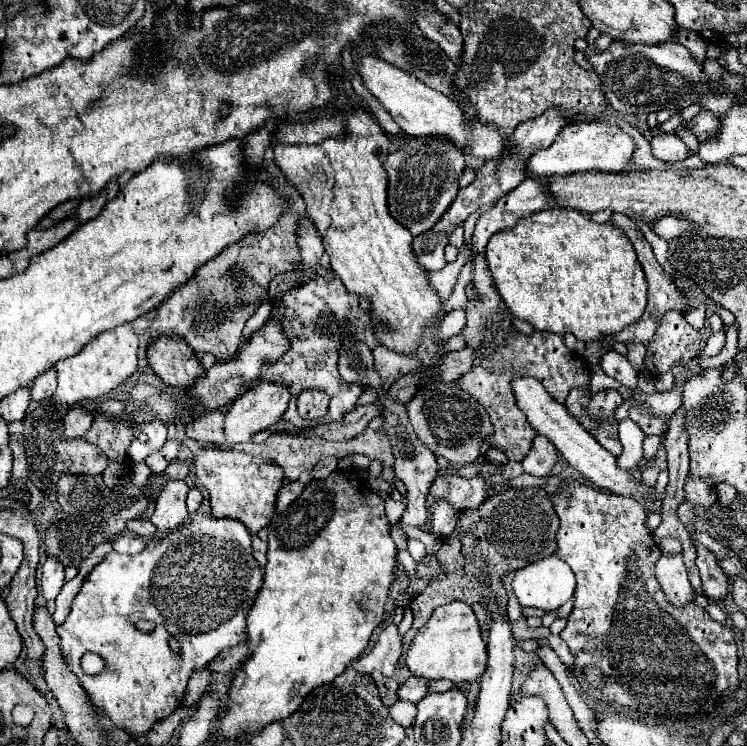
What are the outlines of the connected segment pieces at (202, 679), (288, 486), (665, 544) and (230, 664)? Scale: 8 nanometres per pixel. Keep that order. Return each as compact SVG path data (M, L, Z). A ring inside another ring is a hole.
M208 668L194 672L194 676L188 680L188 688L186 688L186 696L184 696L184 704L186 706L196 706L198 700L210 692L212 686L212 672Z
M284 480L282 482L282 488L278 490L278 500L276 500L276 512L284 512L288 508L290 502L294 502L300 492L304 490L304 484L302 482L290 482L290 480Z
M668 536L668 538L662 538L662 542L660 542L660 550L662 550L662 554L666 554L666 552L678 554L678 552L682 552L682 546L680 546L680 540L678 540L678 538Z
M242 642L242 644L234 646L234 648L222 650L222 652L214 658L214 662L208 664L208 668L210 668L212 672L224 672L224 674L226 674L226 672L232 672L232 670L238 670L238 668L242 666L242 662L248 658L248 654L250 654L250 648L248 648L246 642Z

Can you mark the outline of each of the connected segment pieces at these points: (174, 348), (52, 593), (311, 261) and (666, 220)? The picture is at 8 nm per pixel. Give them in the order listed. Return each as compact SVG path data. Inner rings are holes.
M158 336L146 348L146 360L154 374L170 386L190 386L204 374L194 350L176 336Z
M48 556L42 566L42 590L46 600L54 600L64 584L64 566L60 560L54 560L54 556Z
M302 220L300 228L298 228L298 244L302 250L302 262L308 268L316 268L320 266L320 256L324 254L324 246L322 246L322 238L318 236L314 224L310 220Z
M664 216L664 218L660 218L660 220L656 220L652 224L654 234L660 236L660 238L664 238L666 242L672 240L672 238L682 236L684 232L688 232L692 228L696 228L696 224L690 222L690 220L686 220L686 218L682 218L682 216Z

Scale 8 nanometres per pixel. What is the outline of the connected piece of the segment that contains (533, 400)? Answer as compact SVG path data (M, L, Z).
M524 376L524 378L514 378L512 380L512 390L514 390L514 396L516 396L516 402L518 402L518 408L526 414L530 426L546 436L554 446L556 450L568 460L568 464L572 468L576 468L586 480L590 480L594 486L598 488L606 488L614 494L622 494L622 496L632 496L636 500L646 500L650 494L652 494L652 500L664 500L666 492L664 494L658 494L656 486L648 486L644 480L636 480L632 478L632 470L626 470L626 468L620 468L618 462L616 462L616 456L610 454L606 448L602 448L598 444L598 440L588 434L576 418L572 418L572 414L566 410L564 404L560 404L558 400L554 400L546 388L540 384L540 380L534 380L532 376Z

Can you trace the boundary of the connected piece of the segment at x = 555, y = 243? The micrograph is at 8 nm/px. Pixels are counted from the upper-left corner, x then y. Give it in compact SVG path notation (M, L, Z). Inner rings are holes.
M548 208L520 218L514 228L502 230L490 238L486 262L508 310L516 318L530 322L534 330L554 334L572 332L578 340L590 342L602 336L616 336L626 326L636 324L646 310L648 282L630 240L616 226L596 224L578 210Z

